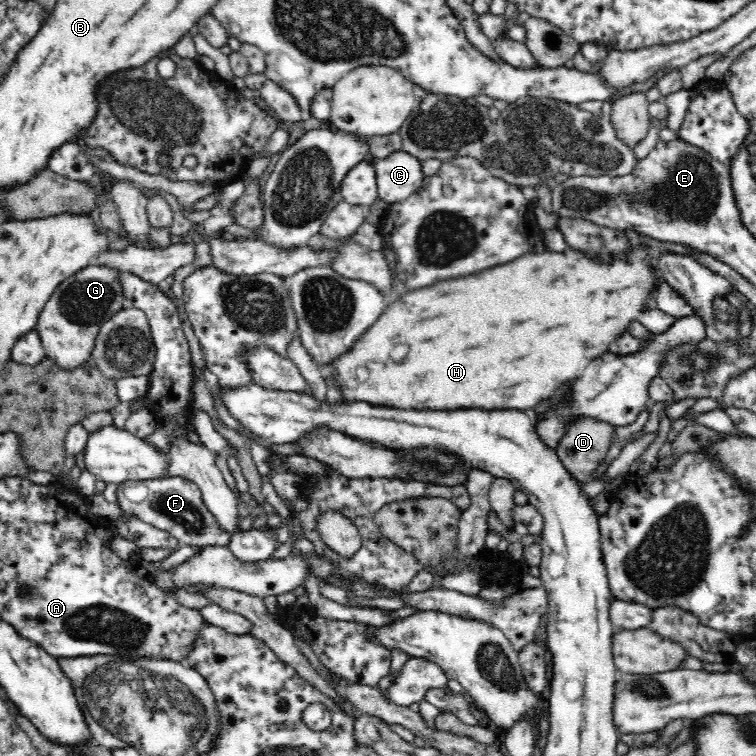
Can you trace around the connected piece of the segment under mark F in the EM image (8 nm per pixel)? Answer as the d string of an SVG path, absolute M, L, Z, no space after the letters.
M182 476L156 478L156 480L126 480L118 484L117 504L126 513L132 513L160 530L167 530L182 545L220 546L229 548L234 533L220 525L218 517L206 507L200 487Z

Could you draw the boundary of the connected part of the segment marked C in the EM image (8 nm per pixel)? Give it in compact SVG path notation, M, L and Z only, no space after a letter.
M396 151L373 161L379 198L388 205L411 198L424 183L422 161L406 151Z

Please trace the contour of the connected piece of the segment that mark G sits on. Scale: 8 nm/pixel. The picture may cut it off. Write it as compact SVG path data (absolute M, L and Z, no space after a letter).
M92 263L60 282L44 305L35 328L46 357L66 369L90 363L95 336L102 324L112 313L127 305L117 282L119 274L115 268Z

